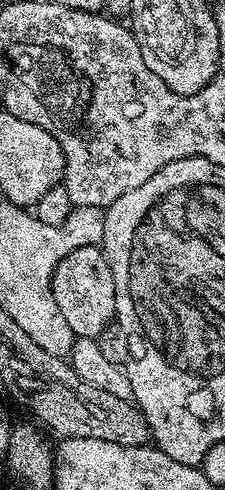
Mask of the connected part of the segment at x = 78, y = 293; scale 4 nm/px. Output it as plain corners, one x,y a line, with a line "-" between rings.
80,245
62,257
51,278
51,291
55,295
59,312
63,314
63,319
67,319
67,327
71,327
74,338
96,339
108,325
114,324
117,315
115,279
111,275
105,253
98,246

